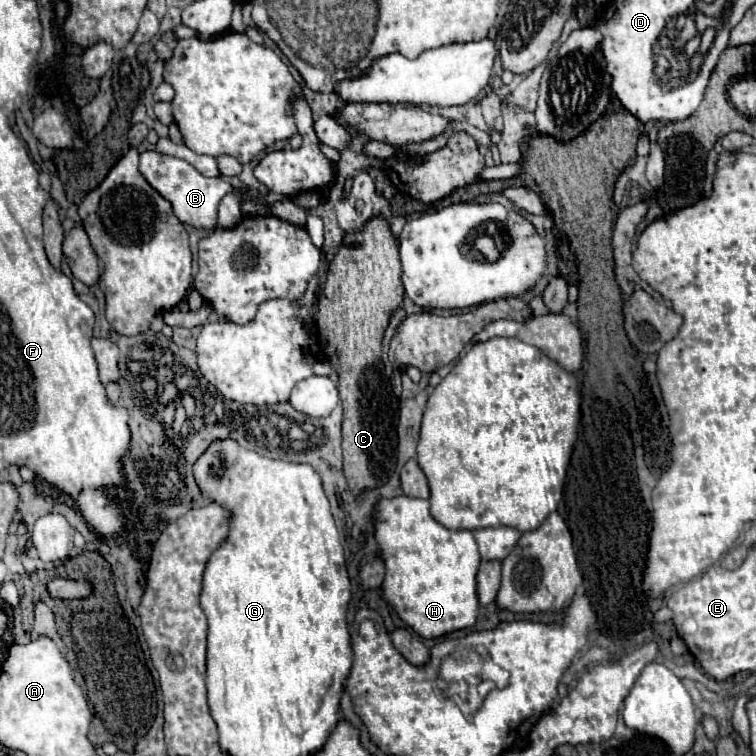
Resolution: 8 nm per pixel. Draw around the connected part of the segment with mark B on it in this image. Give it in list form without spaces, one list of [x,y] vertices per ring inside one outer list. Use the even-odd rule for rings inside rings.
[[[143,151],[141,161],[139,161],[139,171],[141,175],[149,181],[153,189],[157,189],[167,201],[173,205],[173,213],[181,223],[189,223],[193,227],[205,227],[205,229],[215,229],[217,223],[217,207],[219,201],[223,199],[225,193],[233,189],[231,183],[223,181],[221,177],[203,177],[193,165],[189,165],[183,159],[169,157],[157,151]]]

